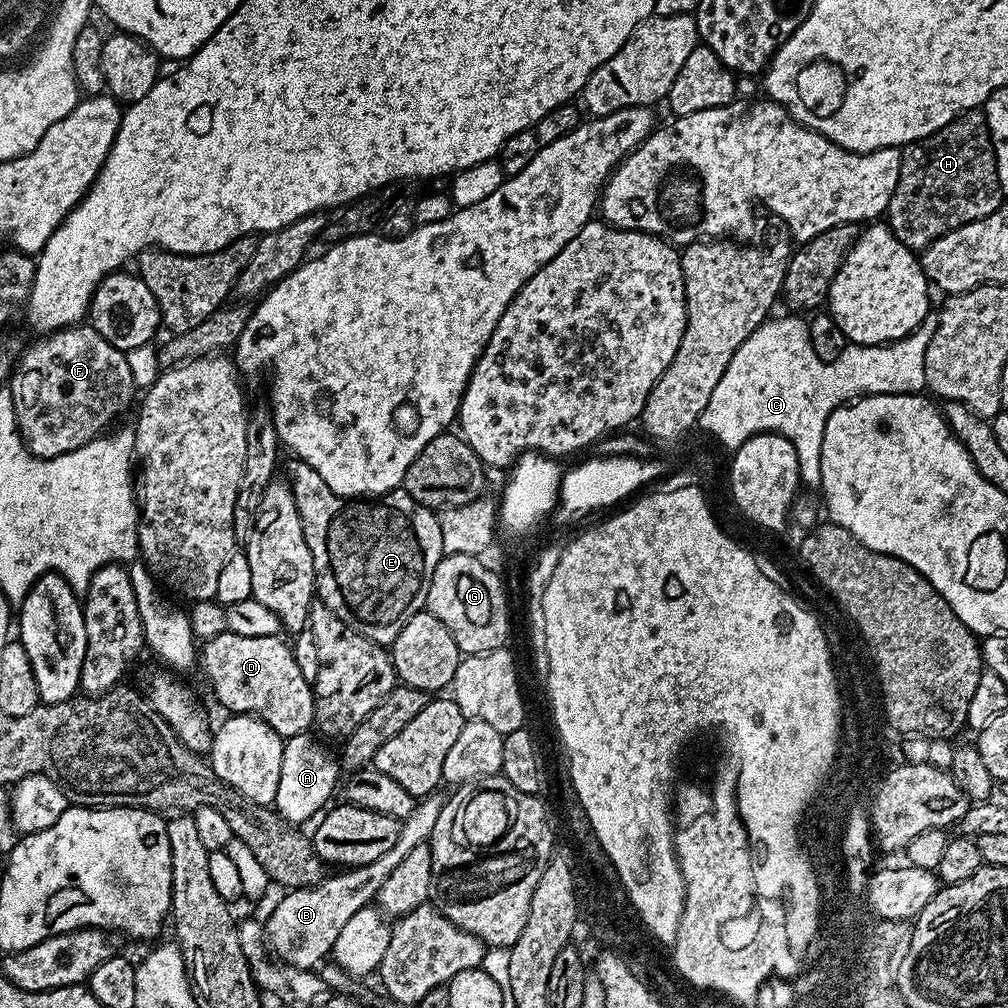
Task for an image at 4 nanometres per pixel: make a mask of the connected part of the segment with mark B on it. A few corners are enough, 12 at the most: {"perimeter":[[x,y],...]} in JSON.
{"perimeter":[[445,797],[417,799],[369,864],[285,891],[267,947],[292,967],[327,961],[342,926],[431,837]]}

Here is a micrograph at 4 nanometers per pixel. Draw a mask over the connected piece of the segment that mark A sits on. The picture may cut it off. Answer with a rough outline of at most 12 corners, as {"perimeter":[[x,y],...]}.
{"perimeter":[[323,739],[284,740],[274,807],[289,824],[325,811],[342,768]]}

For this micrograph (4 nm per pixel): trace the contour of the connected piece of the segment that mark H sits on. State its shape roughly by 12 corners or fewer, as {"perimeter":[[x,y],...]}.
{"perimeter":[[983,111],[904,145],[886,223],[923,253],[1002,206]]}

